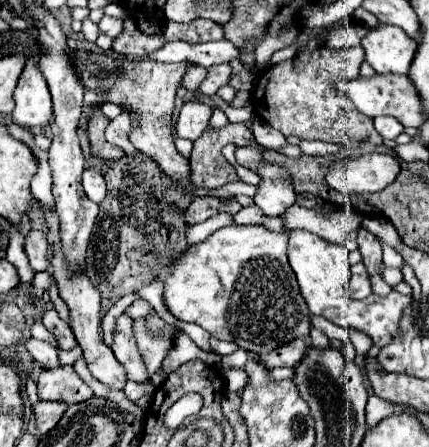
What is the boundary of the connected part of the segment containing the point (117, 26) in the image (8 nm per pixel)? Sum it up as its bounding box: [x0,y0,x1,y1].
[99,16,123,38]

